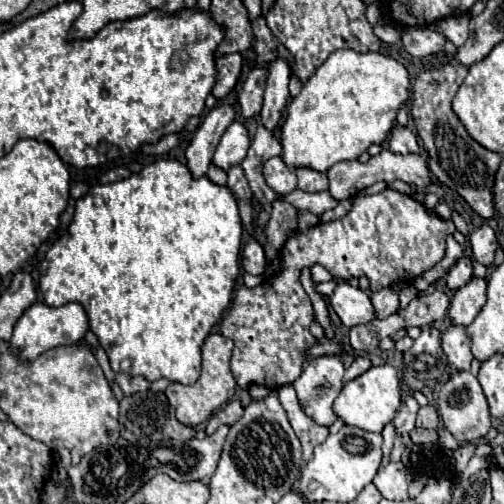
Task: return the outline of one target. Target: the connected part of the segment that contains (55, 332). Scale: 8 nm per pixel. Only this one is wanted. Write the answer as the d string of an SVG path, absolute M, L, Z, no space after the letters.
M34 302L16 322L14 326L14 334L10 338L10 348L14 350L14 354L18 354L24 362L34 360L38 354L60 346L60 344L74 344L80 342L84 338L88 330L88 316L84 312L84 306L78 302L68 302L64 306L52 308L44 302Z

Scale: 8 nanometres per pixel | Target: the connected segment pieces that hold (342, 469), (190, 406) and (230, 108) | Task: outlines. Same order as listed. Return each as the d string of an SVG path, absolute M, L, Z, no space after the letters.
M342 426L338 434L330 434L314 448L314 458L304 464L296 482L296 490L308 502L352 502L360 490L372 482L382 458L382 434L366 432L354 426Z
M210 334L202 346L202 374L192 386L184 386L178 382L172 382L166 388L166 396L170 400L170 406L176 412L176 418L186 426L198 426L206 422L214 410L218 410L222 404L226 404L234 392L236 392L236 380L230 372L230 356L232 356L234 344L230 338L224 338L222 334Z
M222 102L204 114L190 146L186 148L188 166L196 178L198 178L198 174L208 172L214 150L216 150L224 130L232 124L234 116L236 116L236 110L234 110L234 104L230 104L230 102Z

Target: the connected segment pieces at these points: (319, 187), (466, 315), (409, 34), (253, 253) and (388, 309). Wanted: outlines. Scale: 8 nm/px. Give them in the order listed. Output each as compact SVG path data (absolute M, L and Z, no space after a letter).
M296 168L298 188L304 192L322 192L328 188L328 178L324 172L316 172L312 168Z
M472 278L466 286L458 288L450 300L450 324L468 326L478 316L486 302L486 280Z
M408 26L402 30L402 42L404 50L416 58L424 58L428 54L436 54L444 48L446 38L430 28L416 28Z
M248 240L242 252L242 266L248 274L254 276L262 276L266 270L266 258L264 258L264 250L256 240Z
M384 288L372 294L372 304L376 310L376 318L388 318L390 314L394 314L400 308L400 300L398 300L398 292L392 288Z

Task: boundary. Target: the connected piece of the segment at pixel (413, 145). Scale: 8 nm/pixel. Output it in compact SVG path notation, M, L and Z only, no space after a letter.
M396 126L390 134L390 140L388 140L388 146L394 154L418 154L420 146L418 146L418 140L416 136L412 134L412 130L408 128L400 128Z

